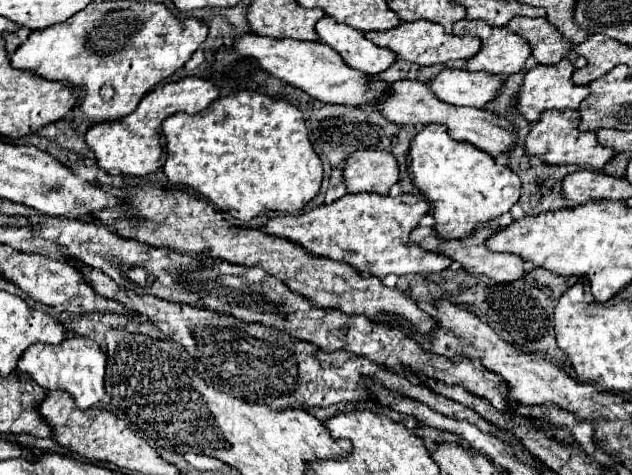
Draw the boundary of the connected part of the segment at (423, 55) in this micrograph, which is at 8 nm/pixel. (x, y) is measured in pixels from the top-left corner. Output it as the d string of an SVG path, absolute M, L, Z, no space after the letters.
M426 20L406 22L406 24L400 24L398 28L386 30L386 32L366 32L366 38L370 42L374 42L376 46L390 48L392 52L398 54L400 60L414 62L418 66L446 64L450 60L470 60L480 50L478 36L454 36L454 34L446 34L440 24L426 22Z

